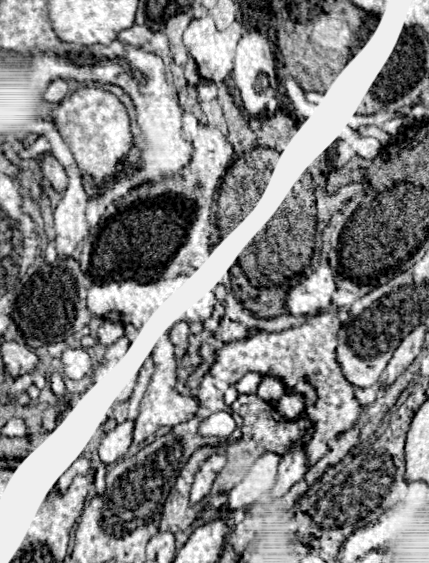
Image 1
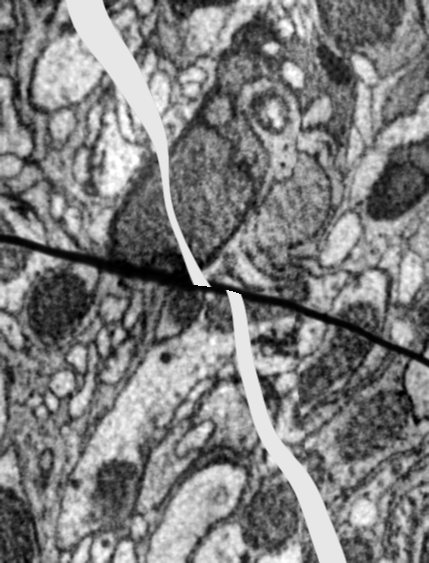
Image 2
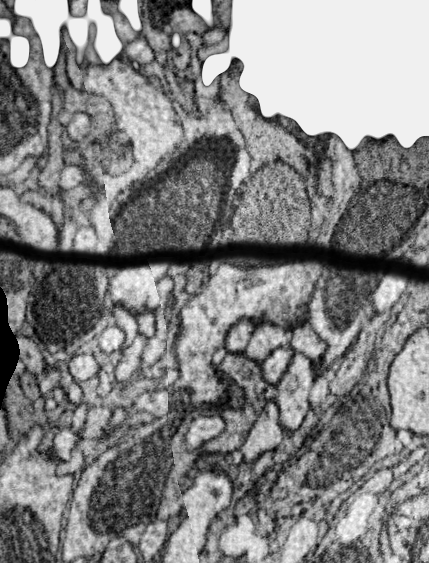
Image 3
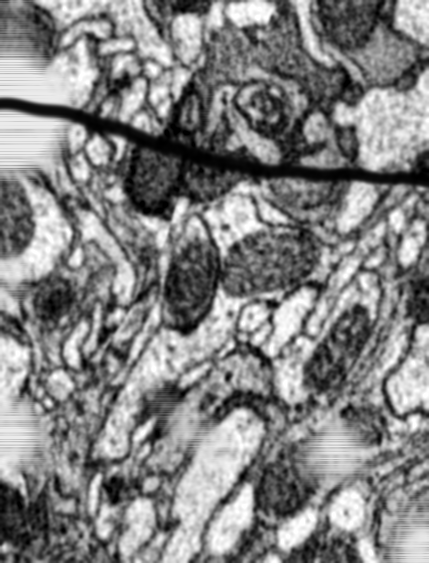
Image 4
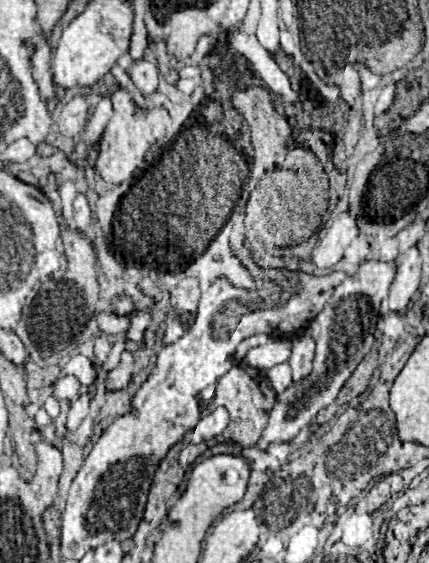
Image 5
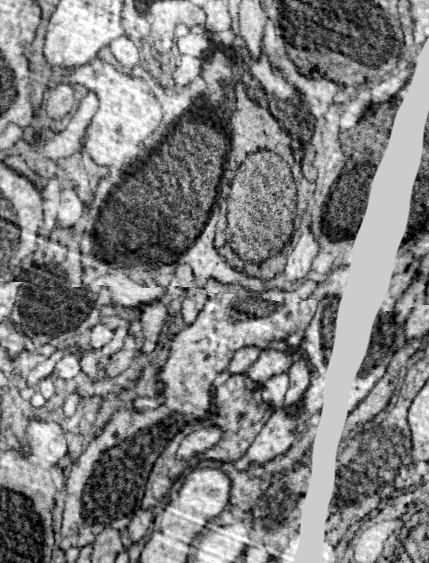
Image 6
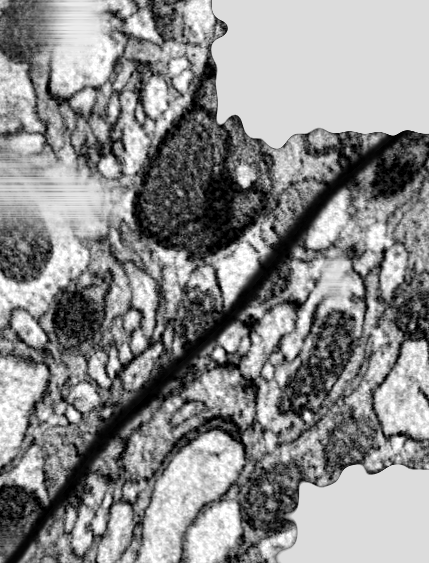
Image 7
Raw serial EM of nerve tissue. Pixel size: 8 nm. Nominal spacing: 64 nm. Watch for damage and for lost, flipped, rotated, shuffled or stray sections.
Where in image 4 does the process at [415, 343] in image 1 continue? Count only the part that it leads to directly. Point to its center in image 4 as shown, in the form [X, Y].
[415, 240]

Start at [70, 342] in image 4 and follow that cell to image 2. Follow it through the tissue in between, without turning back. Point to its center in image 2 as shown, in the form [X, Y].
[77, 356]

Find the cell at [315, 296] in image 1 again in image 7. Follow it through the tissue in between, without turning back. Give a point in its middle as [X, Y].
[334, 212]

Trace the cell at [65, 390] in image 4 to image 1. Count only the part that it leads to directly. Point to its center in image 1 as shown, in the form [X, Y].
[76, 362]

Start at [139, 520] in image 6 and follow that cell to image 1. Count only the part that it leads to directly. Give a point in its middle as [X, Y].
[161, 549]

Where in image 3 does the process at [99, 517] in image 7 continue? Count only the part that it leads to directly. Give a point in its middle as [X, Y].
[119, 561]

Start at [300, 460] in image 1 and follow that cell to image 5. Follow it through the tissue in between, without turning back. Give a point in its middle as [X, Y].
[301, 361]

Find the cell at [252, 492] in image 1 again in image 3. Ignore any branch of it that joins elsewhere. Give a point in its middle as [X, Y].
[268, 434]

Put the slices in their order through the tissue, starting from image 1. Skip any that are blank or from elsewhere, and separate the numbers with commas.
1, 3, 6, 5, 2, 7, 4

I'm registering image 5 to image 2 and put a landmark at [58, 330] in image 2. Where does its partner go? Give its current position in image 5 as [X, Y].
[57, 338]

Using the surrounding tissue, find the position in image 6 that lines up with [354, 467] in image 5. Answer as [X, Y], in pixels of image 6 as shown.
[367, 482]

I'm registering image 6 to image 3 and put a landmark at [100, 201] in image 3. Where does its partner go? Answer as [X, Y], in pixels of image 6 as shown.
[84, 170]

